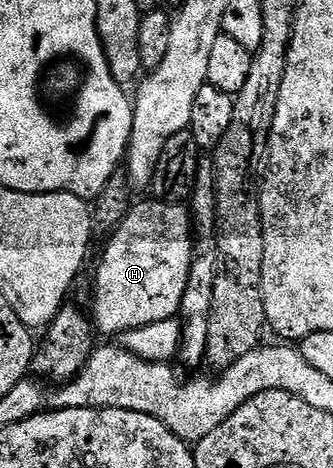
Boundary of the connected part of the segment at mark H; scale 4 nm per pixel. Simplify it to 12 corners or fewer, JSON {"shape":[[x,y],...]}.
{"shape":[[138,201],[107,239],[93,327],[175,319],[193,257],[189,207]]}

